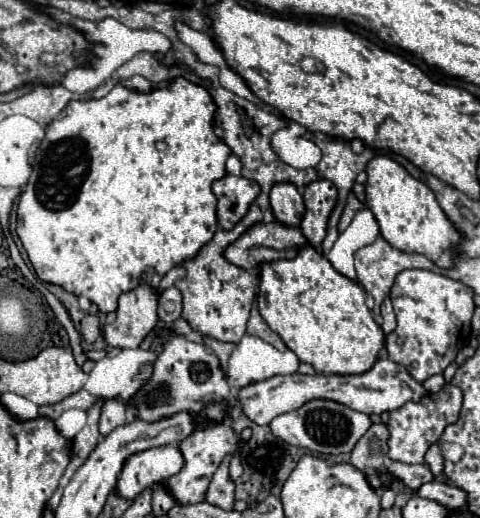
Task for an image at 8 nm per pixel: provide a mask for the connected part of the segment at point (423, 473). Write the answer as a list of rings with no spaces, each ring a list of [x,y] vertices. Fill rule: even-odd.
[[[391,462],[387,472],[403,482],[407,488],[419,488],[425,482],[433,480],[433,474],[427,464],[401,464],[401,462]]]

